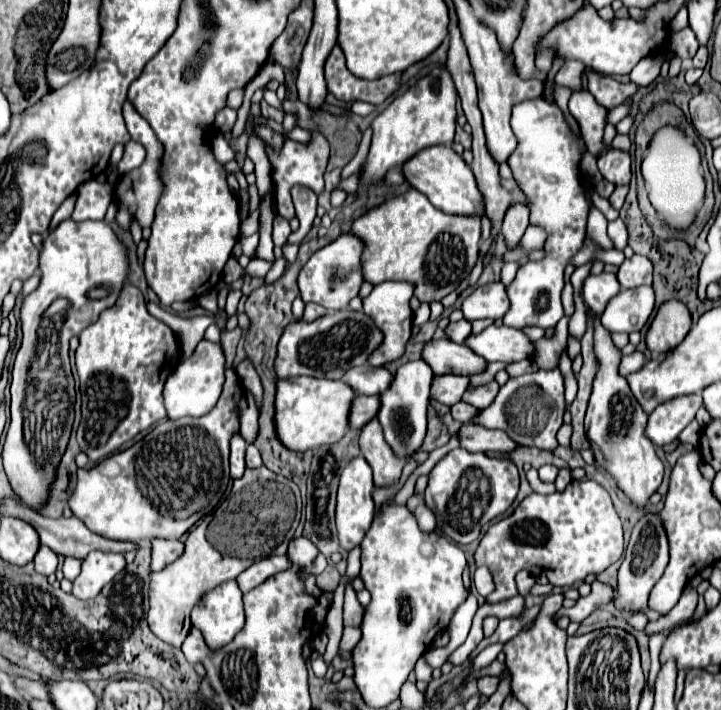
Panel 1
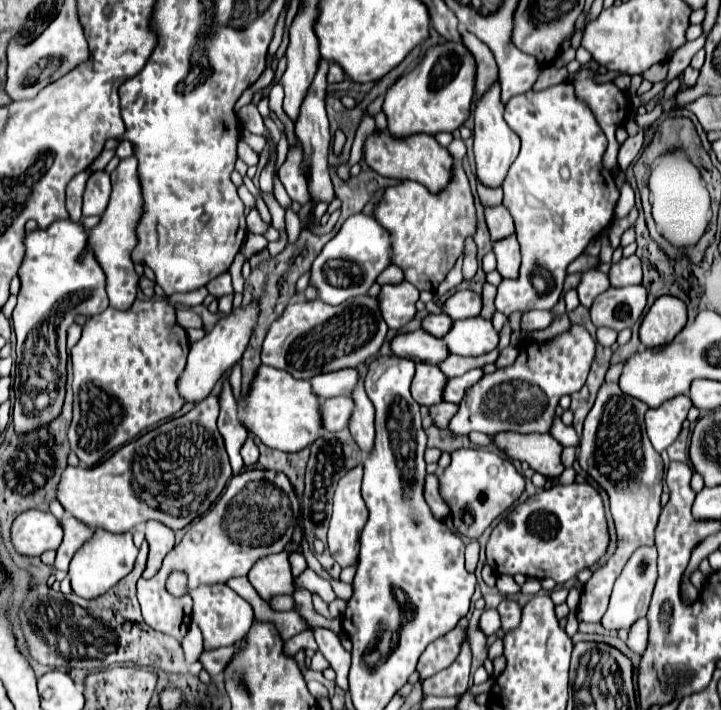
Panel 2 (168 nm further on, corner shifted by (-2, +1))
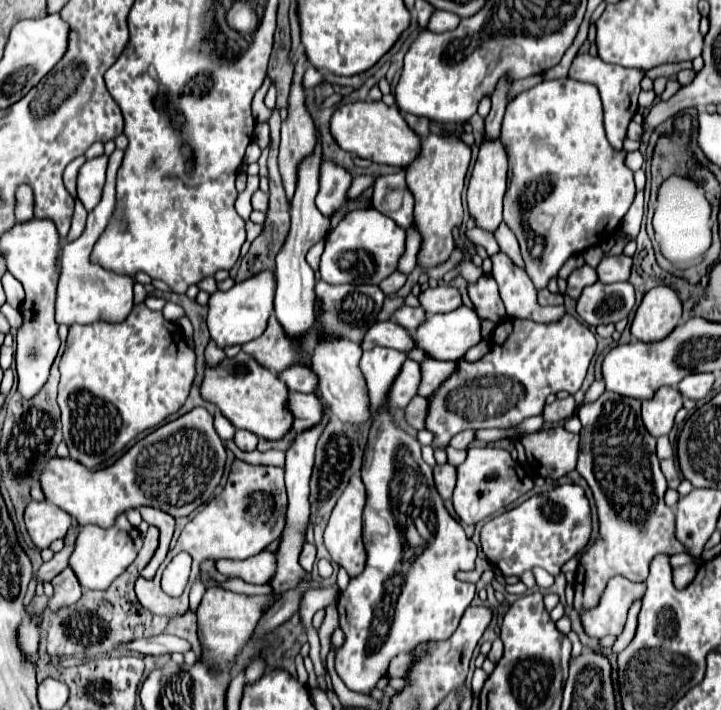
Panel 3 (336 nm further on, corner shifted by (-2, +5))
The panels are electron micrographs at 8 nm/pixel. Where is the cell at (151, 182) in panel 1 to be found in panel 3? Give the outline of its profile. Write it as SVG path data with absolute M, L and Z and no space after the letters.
M116 149L110 155L102 201L96 205L94 211L88 213L88 223L86 223L84 233L76 241L64 245L64 251L62 251L62 275L60 275L58 299L56 299L56 321L60 325L94 323L98 319L106 319L106 321L116 323L116 321L126 319L128 313L134 307L134 293L132 293L134 279L126 277L126 275L106 271L104 267L100 267L100 265L90 261L90 253L92 253L94 243L106 231L106 225L110 223L110 219L114 217L114 211L116 211L116 173L118 173L118 169L122 165L122 159L124 159L122 149Z

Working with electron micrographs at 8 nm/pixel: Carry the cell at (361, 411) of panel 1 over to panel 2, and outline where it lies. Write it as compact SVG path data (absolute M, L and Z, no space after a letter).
M332 397L322 401L322 429L324 431L340 431L348 427L348 419L352 413L350 397Z

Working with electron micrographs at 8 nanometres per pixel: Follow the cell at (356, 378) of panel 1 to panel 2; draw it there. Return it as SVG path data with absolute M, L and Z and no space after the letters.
M342 369L334 373L322 373L318 377L308 379L310 387L314 389L314 395L320 399L336 397L336 395L348 395L354 385L358 383L358 373L354 369Z

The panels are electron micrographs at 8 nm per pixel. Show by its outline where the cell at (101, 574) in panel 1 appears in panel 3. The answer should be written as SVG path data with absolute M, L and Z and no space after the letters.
M124 515L118 517L116 525L110 529L102 529L98 525L84 525L80 527L80 535L70 557L70 567L76 573L82 589L108 589L110 583L130 567L142 545L143 538L138 529L132 527Z

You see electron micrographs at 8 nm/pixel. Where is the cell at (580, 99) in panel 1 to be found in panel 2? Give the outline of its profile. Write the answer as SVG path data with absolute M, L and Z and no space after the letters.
M584 67L576 73L572 83L576 87L576 95L590 105L598 125L608 137L608 149L604 153L606 169L610 169L612 173L618 173L616 157L618 157L620 143L616 141L614 133L616 133L616 127L624 121L624 117L628 117L632 111L628 93L618 89L614 83L596 83L594 69L584 69Z

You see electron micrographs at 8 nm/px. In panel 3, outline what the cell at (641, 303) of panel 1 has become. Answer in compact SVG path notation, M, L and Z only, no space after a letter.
M596 283L582 291L578 299L578 315L592 327L602 323L618 323L634 309L636 295L632 283Z

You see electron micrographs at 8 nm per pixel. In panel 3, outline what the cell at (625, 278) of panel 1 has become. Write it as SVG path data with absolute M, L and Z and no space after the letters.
M616 255L616 257L604 257L600 265L596 267L598 281L602 283L616 283L616 281L628 281L632 271L632 257L628 255Z

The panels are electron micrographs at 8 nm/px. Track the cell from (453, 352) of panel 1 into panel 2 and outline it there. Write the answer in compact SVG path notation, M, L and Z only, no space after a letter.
M422 329L396 335L390 341L390 349L398 357L406 357L416 363L420 363L420 361L432 363L432 365L438 365L448 355L446 345L438 337L432 337L430 333L426 333Z

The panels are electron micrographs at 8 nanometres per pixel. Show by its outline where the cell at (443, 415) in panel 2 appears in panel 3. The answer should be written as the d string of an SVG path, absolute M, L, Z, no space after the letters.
M414 397L414 401L410 401L410 405L406 407L406 419L412 427L416 427L418 431L420 429L426 429L426 417L428 417L428 407L430 407L430 401L424 399L424 397Z

